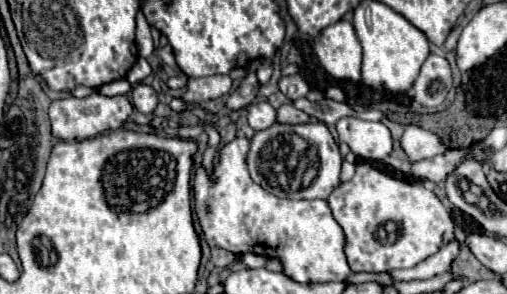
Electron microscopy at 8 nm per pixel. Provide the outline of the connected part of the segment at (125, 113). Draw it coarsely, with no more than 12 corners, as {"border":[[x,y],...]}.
{"border":[[99,92],[55,100],[51,134],[64,141],[121,128],[133,106]]}

